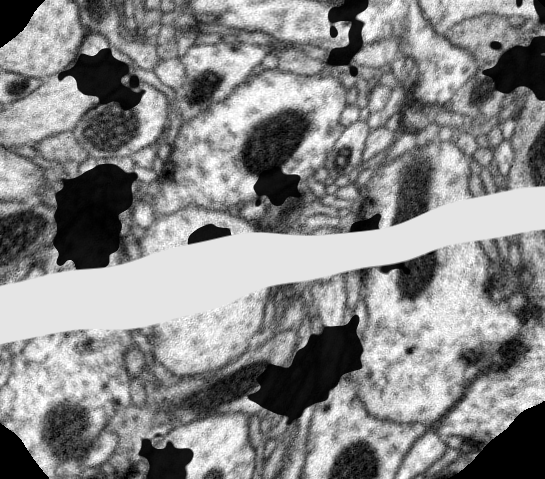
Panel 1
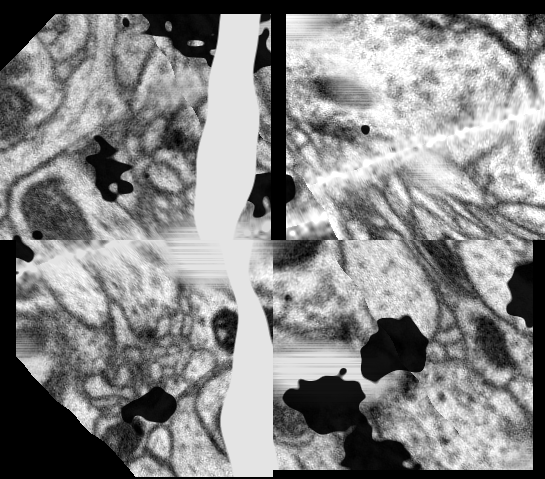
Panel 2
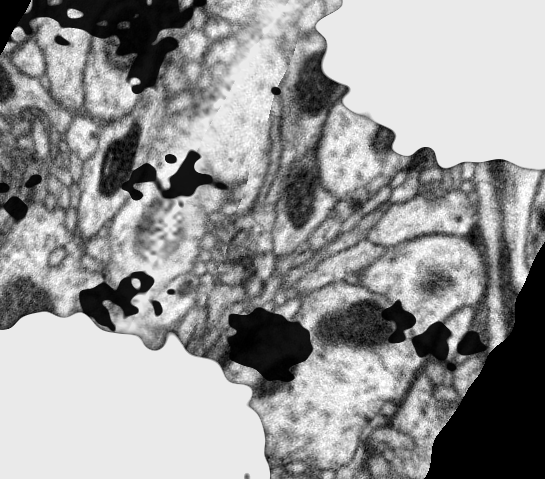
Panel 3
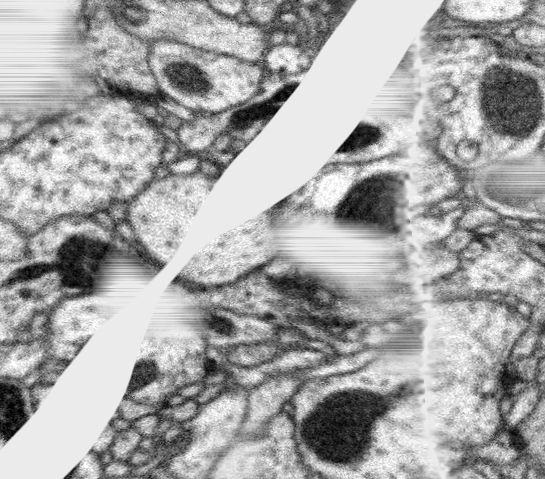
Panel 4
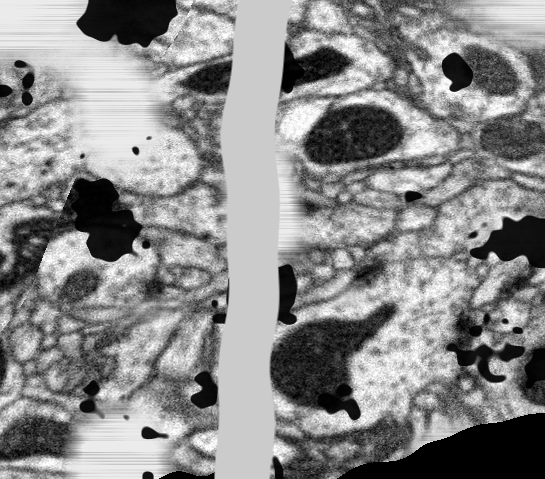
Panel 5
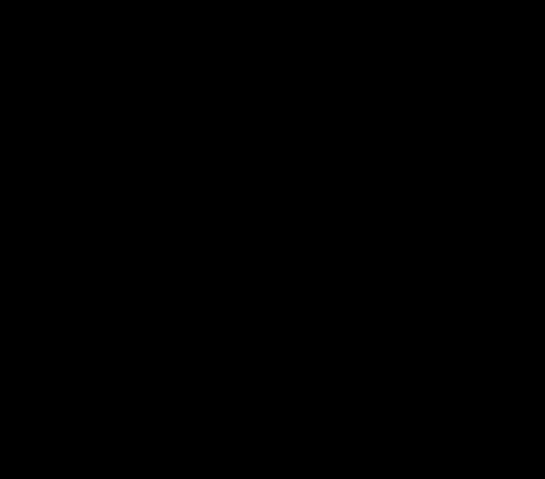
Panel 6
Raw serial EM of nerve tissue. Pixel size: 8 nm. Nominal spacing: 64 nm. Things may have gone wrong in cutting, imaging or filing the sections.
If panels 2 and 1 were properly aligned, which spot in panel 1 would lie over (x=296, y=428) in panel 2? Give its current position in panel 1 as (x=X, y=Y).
(x=89, y=132)

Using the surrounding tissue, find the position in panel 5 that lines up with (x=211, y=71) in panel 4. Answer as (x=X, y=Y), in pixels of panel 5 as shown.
(x=193, y=27)

